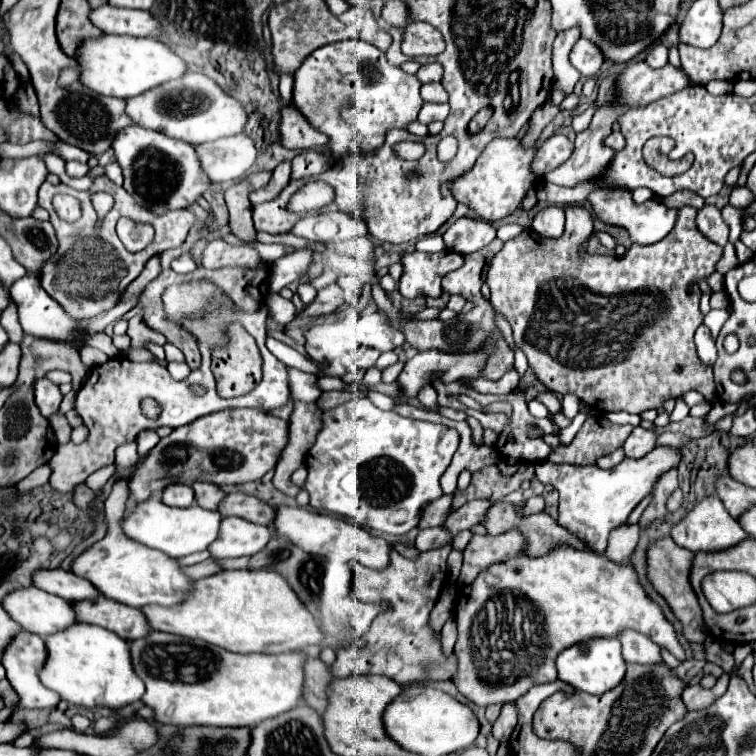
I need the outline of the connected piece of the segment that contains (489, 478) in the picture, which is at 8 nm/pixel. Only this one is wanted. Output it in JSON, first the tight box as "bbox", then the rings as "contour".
{"bbox":[454,462,534,508],"contour":[[[522,462],[520,470],[512,478],[502,478],[496,466],[486,466],[480,472],[472,474],[472,482],[464,492],[460,492],[460,490],[454,492],[454,508],[462,506],[474,498],[488,498],[494,502],[502,500],[506,494],[518,490],[524,480],[532,480],[532,478],[534,478],[532,462]]]}

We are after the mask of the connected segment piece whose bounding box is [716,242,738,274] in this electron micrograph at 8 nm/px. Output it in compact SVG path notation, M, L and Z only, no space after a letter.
M728 242L726 248L724 248L724 258L722 262L718 262L718 270L720 274L726 274L728 270L732 270L734 266L738 266L738 258L736 258L736 250L734 250L734 244Z

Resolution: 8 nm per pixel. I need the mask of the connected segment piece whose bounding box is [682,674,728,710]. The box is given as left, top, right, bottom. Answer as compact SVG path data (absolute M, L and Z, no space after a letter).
M720 676L718 678L718 684L710 690L702 688L702 686L688 686L684 692L682 692L682 702L686 706L686 710L702 710L702 708L708 708L716 698L720 698L724 692L726 692L726 686L728 686L728 676Z

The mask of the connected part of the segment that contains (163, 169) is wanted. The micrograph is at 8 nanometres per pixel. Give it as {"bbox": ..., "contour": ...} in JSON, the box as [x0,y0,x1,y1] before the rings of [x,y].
{"bbox":[112,124,210,216],"contour":[[[134,124],[118,132],[112,150],[124,174],[124,190],[138,206],[150,210],[154,216],[164,216],[172,210],[182,210],[194,204],[210,186],[210,178],[200,166],[196,148],[184,140],[176,140],[162,132],[146,130]]]}

